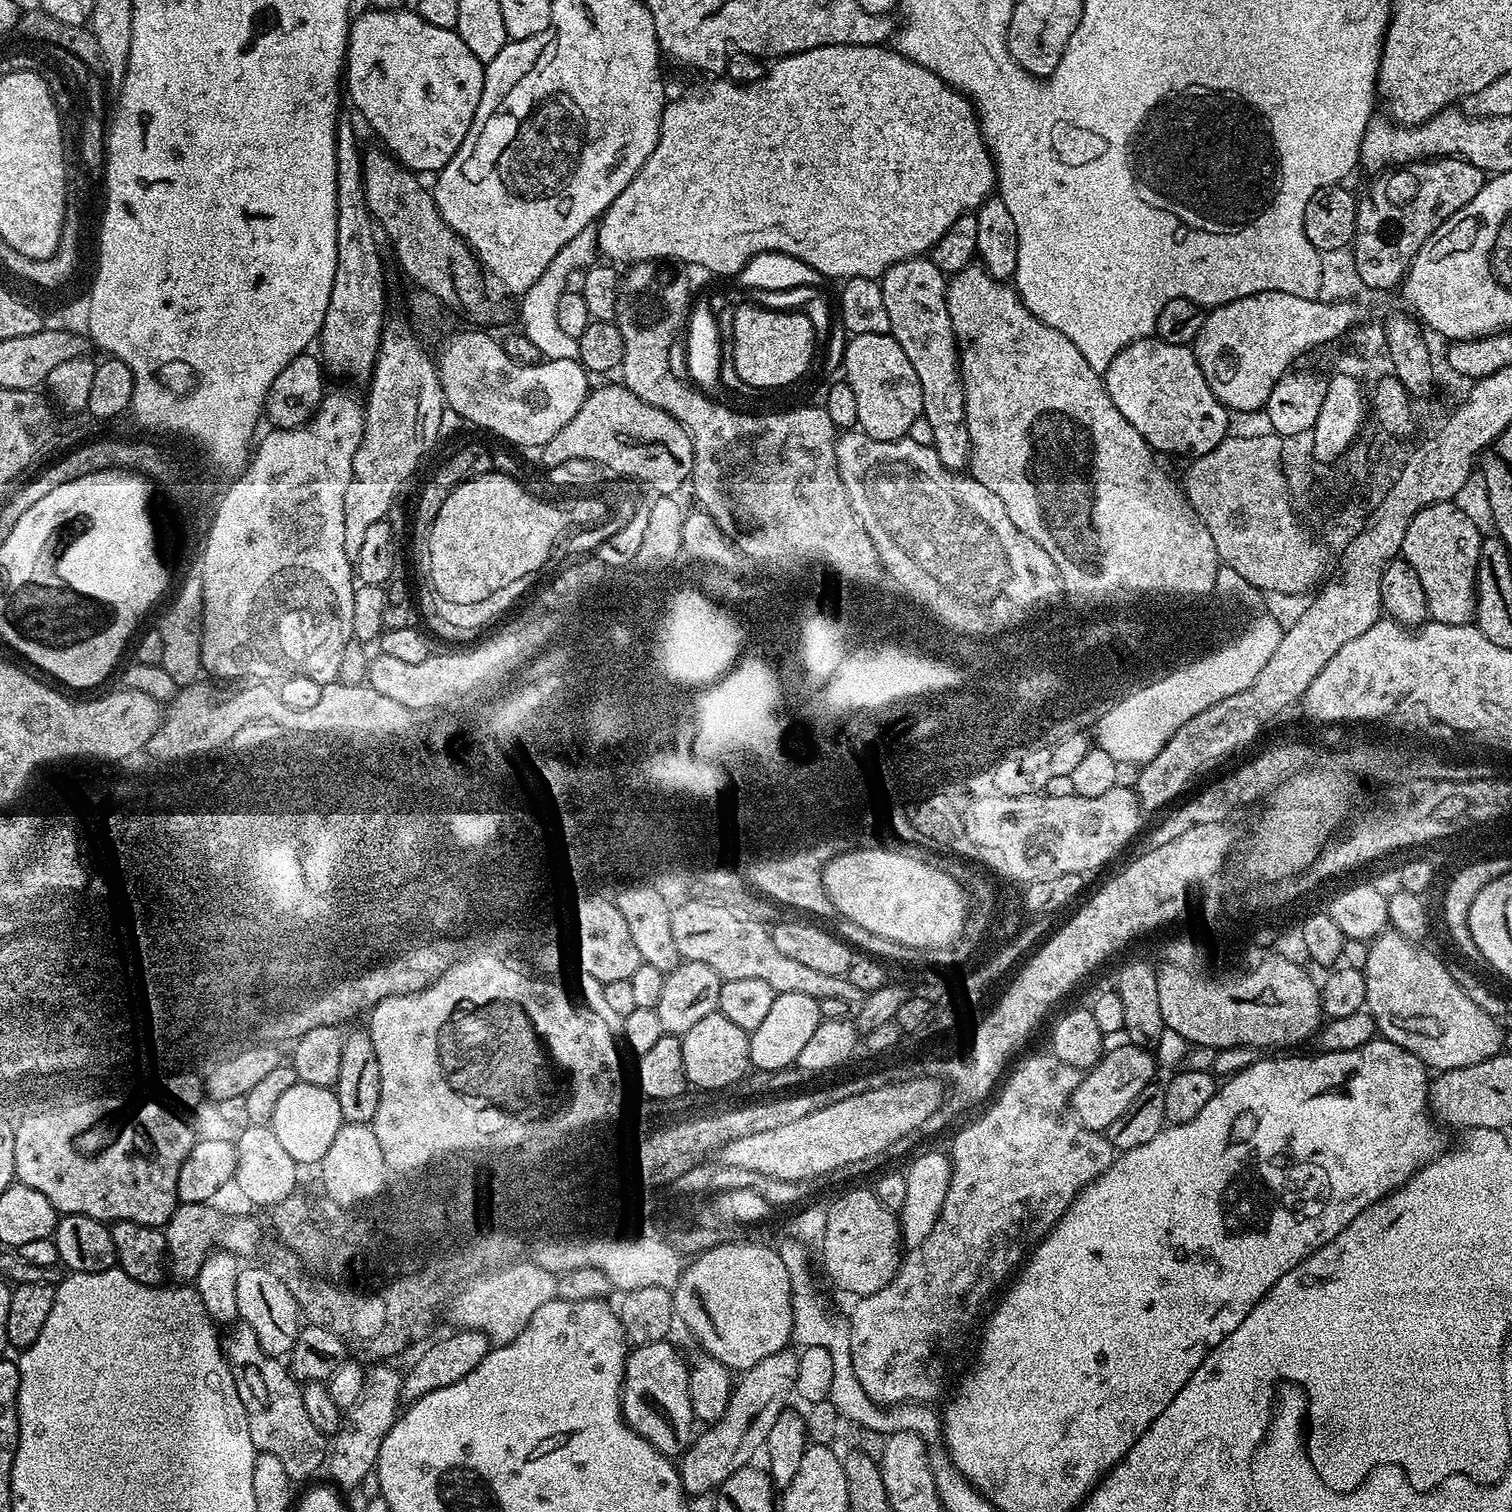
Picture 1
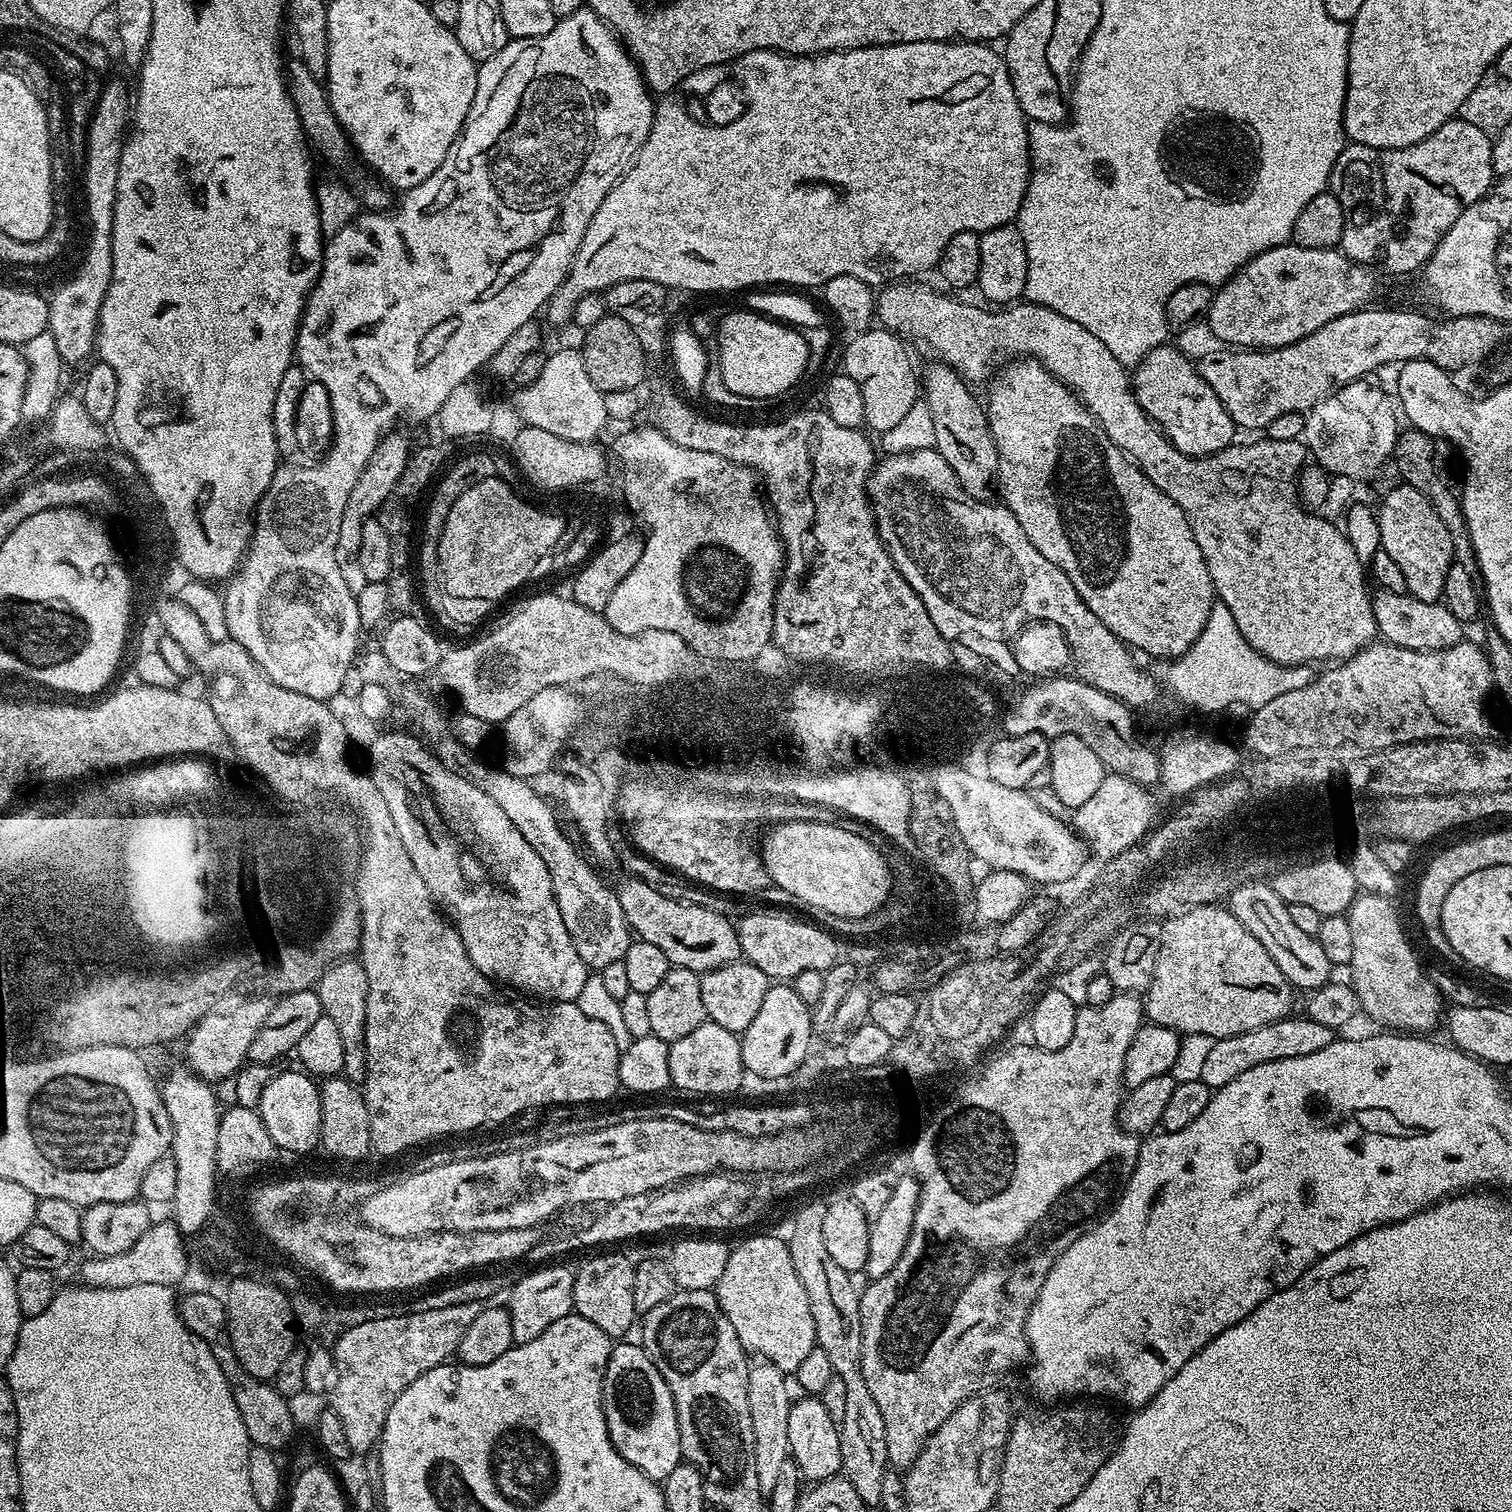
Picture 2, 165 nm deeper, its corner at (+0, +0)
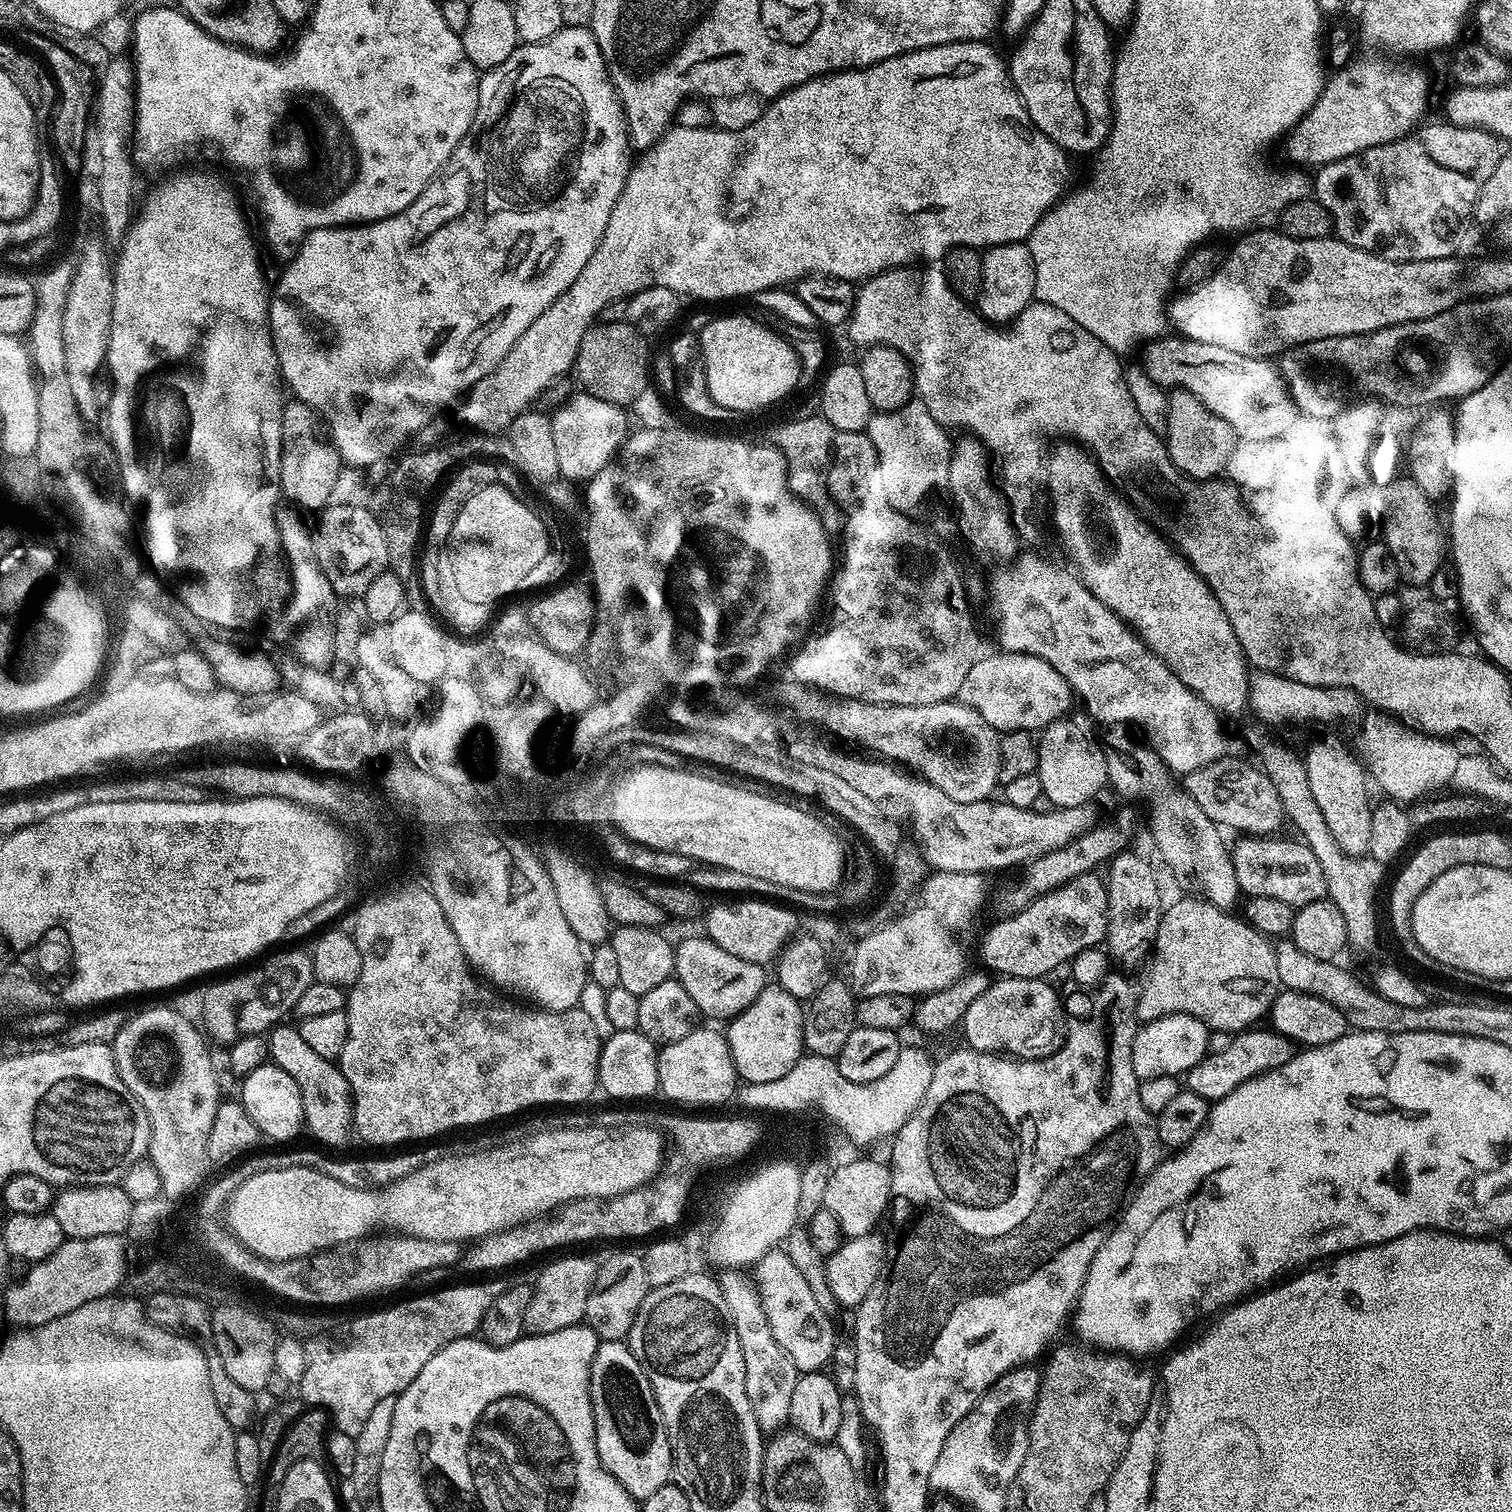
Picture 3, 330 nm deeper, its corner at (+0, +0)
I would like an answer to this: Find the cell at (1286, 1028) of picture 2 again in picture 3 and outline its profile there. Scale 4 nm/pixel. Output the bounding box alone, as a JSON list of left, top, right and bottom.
[1182,1026,1294,1102]

